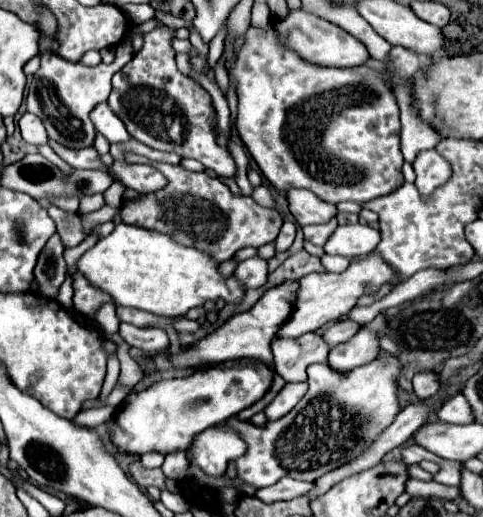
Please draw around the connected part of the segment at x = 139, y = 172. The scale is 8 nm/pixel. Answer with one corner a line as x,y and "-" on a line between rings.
129,139
127,143
113,143
109,153
113,157
111,170
117,177
117,181
127,187
135,189
141,194
155,193
161,191
167,185
167,179
161,171
157,171
151,165
129,165
125,163
125,153
135,151
139,155
145,155
153,161
163,161
163,163
181,163
181,157
175,153
165,153
165,151
155,151
147,147
145,143
139,143
137,139

